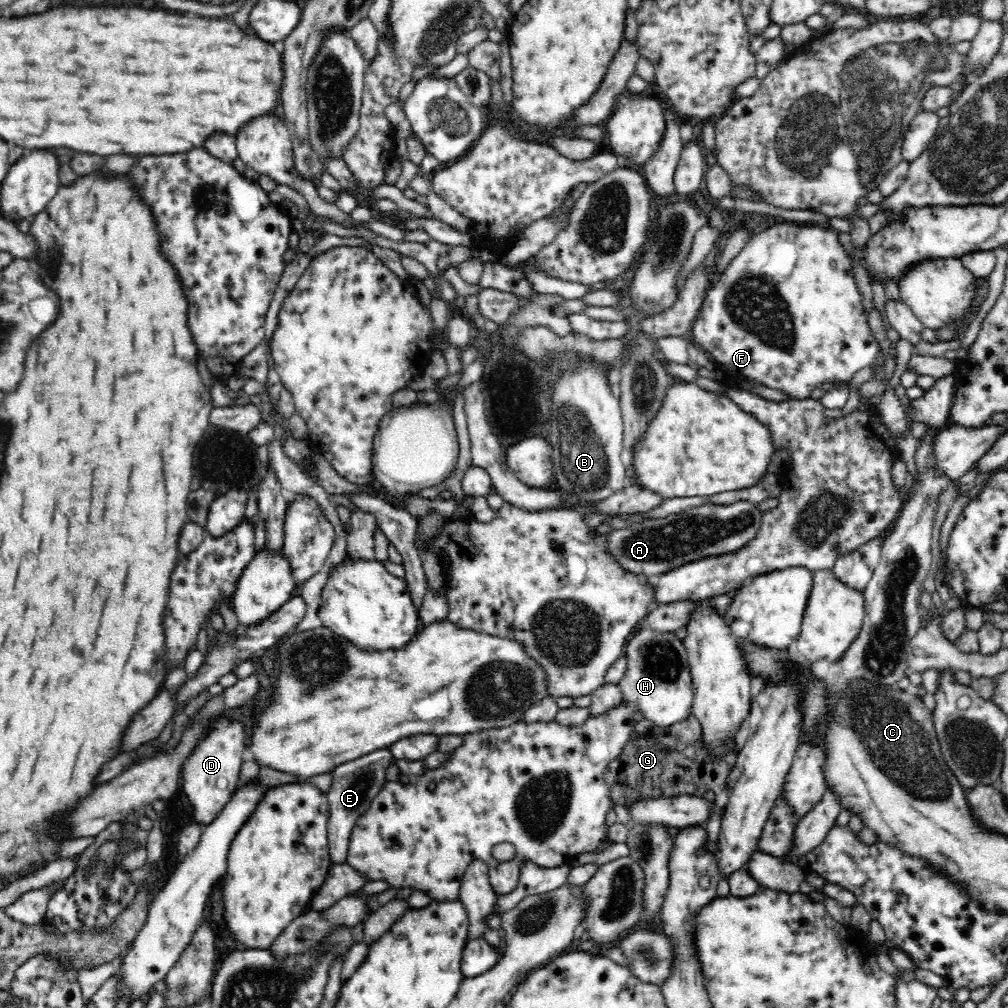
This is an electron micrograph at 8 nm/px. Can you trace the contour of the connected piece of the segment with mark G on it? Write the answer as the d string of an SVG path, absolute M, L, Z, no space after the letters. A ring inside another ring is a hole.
M692 713L686 720L667 727L642 719L634 727L621 755L608 763L605 779L609 786L610 799L614 804L624 804L628 807L644 798L690 795L725 806L729 799L728 775L734 768L733 760L739 748L734 736L734 742L726 746L726 754L715 758L715 754L703 740L701 722Z

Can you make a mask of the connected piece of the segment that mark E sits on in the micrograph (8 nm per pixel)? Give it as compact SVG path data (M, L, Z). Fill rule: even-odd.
M386 747L374 750L374 752L365 754L356 760L345 762L333 770L331 785L325 793L329 812L327 826L328 852L333 865L347 863L352 830L354 830L354 826L357 826L358 820L370 810L372 802L376 800L376 795L389 781L387 770L390 765L396 764L396 760L389 747Z

